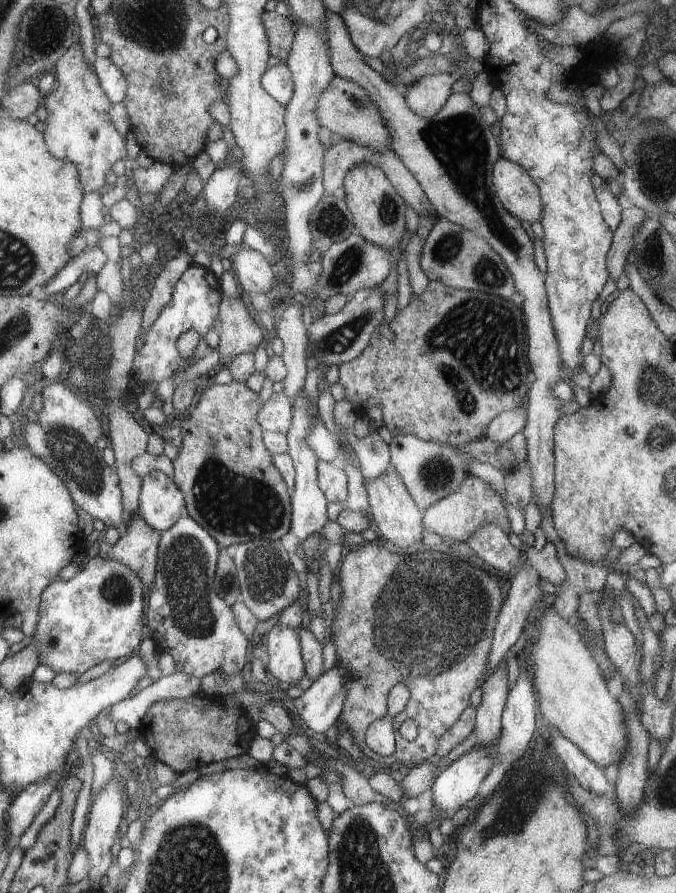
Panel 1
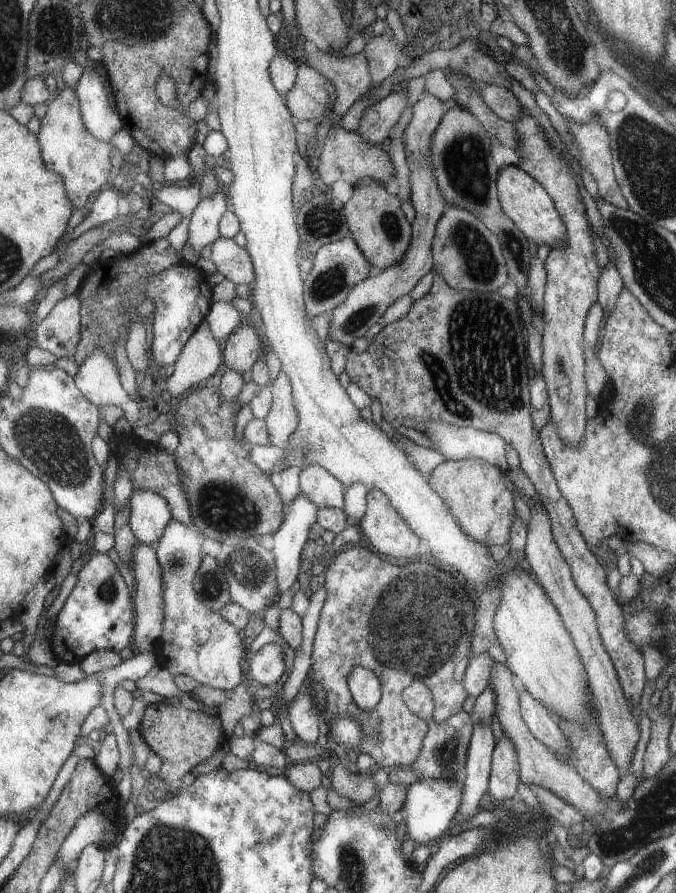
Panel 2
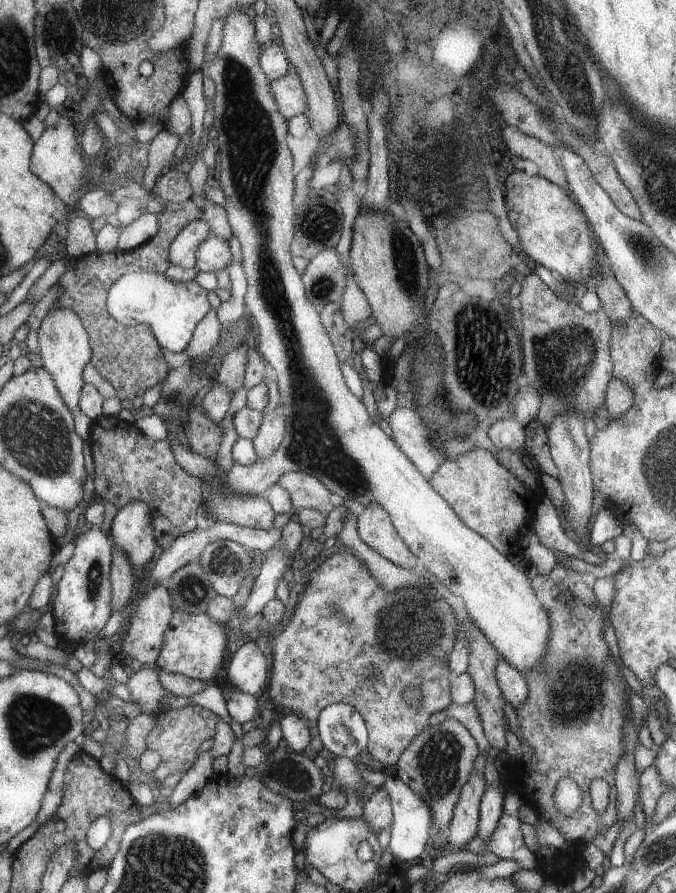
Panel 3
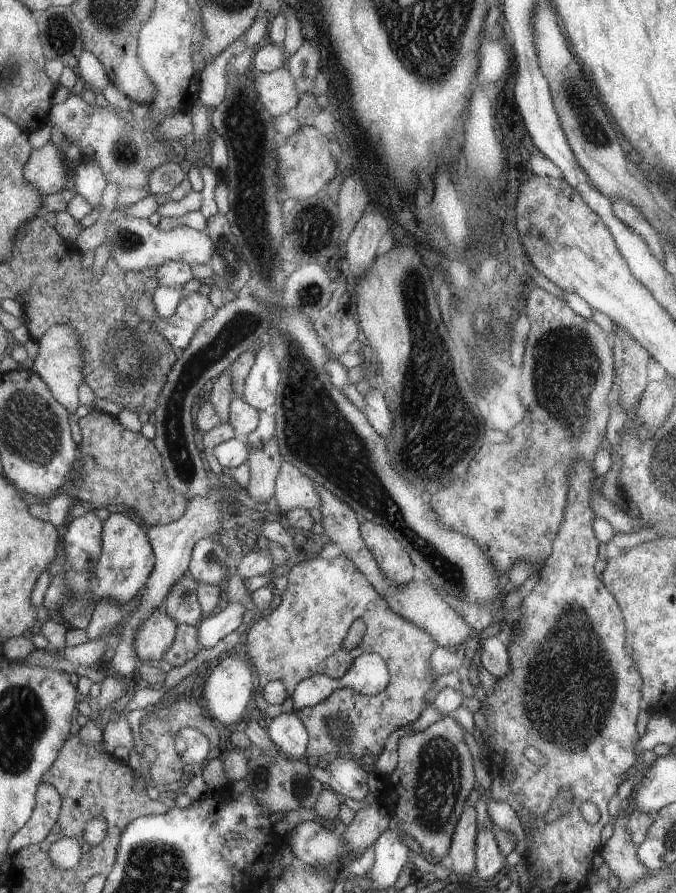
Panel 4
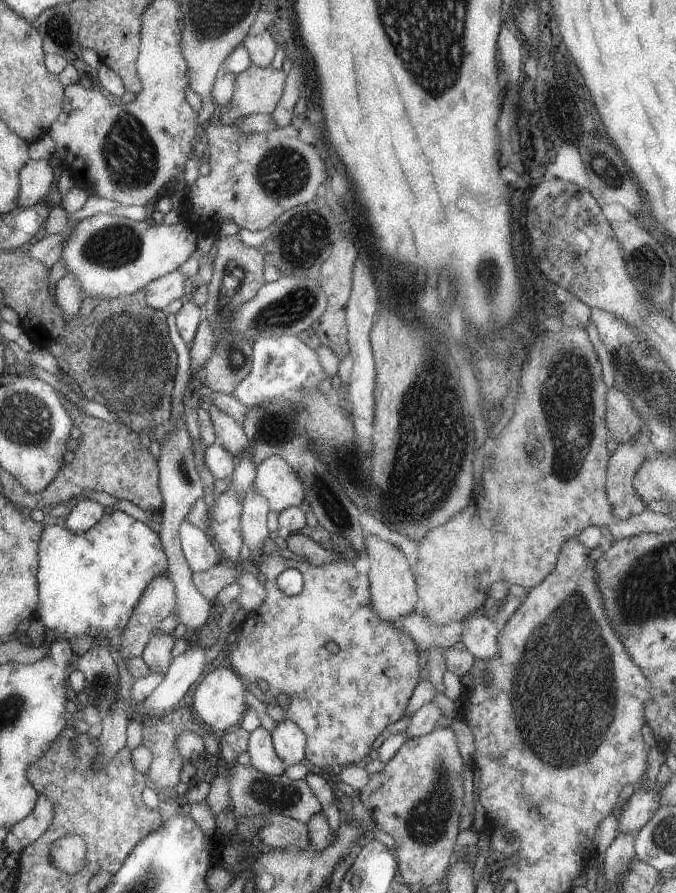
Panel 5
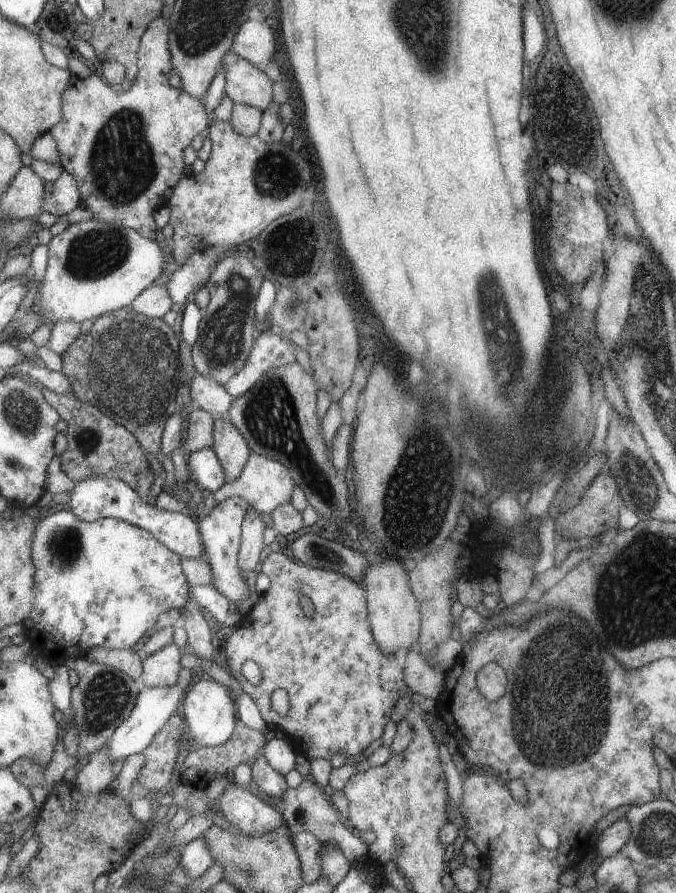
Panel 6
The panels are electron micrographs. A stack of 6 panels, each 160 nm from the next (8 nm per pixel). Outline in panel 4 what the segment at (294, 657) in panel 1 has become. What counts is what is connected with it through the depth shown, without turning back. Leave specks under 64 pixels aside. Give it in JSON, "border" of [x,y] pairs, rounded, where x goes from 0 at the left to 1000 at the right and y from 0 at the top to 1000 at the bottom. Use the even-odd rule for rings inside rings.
{"border":[[[354,735],[333,736],[315,750],[306,755],[306,763],[299,777],[300,791],[312,804],[320,804],[331,813],[357,807],[359,797],[368,791],[368,779],[374,770],[374,755],[368,739],[357,739]]]}

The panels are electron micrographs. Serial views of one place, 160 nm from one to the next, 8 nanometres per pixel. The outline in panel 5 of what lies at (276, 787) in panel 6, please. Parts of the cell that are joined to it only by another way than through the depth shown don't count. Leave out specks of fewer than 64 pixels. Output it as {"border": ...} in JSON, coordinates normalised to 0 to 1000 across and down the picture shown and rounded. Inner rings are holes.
{"border":[[[385,812],[368,821],[367,844],[382,863],[398,869],[420,867],[425,858],[407,844],[399,821]]]}

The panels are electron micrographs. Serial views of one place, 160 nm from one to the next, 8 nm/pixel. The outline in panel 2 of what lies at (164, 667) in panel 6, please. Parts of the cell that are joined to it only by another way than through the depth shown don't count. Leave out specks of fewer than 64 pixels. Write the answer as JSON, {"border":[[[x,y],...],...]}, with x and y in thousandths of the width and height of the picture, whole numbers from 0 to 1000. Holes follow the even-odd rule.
{"border":[[[203,608],[203,611],[198,614],[198,619],[195,623],[195,629],[200,630],[195,636],[198,641],[200,652],[198,657],[198,674],[201,683],[201,710],[198,711],[198,719],[194,727],[200,730],[216,731],[217,729],[225,728],[226,721],[232,714],[238,714],[243,707],[243,697],[244,697],[244,684],[246,676],[243,671],[243,663],[246,657],[243,656],[243,647],[240,634],[234,624],[232,615],[228,611],[223,611],[217,608]]]}

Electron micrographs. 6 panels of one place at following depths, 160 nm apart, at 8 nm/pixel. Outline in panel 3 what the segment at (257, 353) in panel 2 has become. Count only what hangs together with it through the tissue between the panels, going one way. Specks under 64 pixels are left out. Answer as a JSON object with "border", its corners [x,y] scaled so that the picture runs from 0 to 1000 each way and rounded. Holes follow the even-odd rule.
{"border":[[[367,384],[342,391],[330,401],[330,405],[318,420],[324,431],[336,431],[343,439],[351,439],[362,432],[367,392],[373,387]]]}

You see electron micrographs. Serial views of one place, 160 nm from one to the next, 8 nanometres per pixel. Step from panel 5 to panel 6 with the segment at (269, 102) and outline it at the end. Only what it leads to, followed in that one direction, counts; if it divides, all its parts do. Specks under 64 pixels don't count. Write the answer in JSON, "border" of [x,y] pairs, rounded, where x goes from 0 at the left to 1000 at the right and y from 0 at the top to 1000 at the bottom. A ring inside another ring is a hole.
{"border":[[[357,65],[342,72],[333,67],[327,77],[334,78],[337,87],[334,105],[349,116],[368,118],[385,124],[395,122],[401,112],[401,90],[386,78],[380,78],[365,66]]]}

